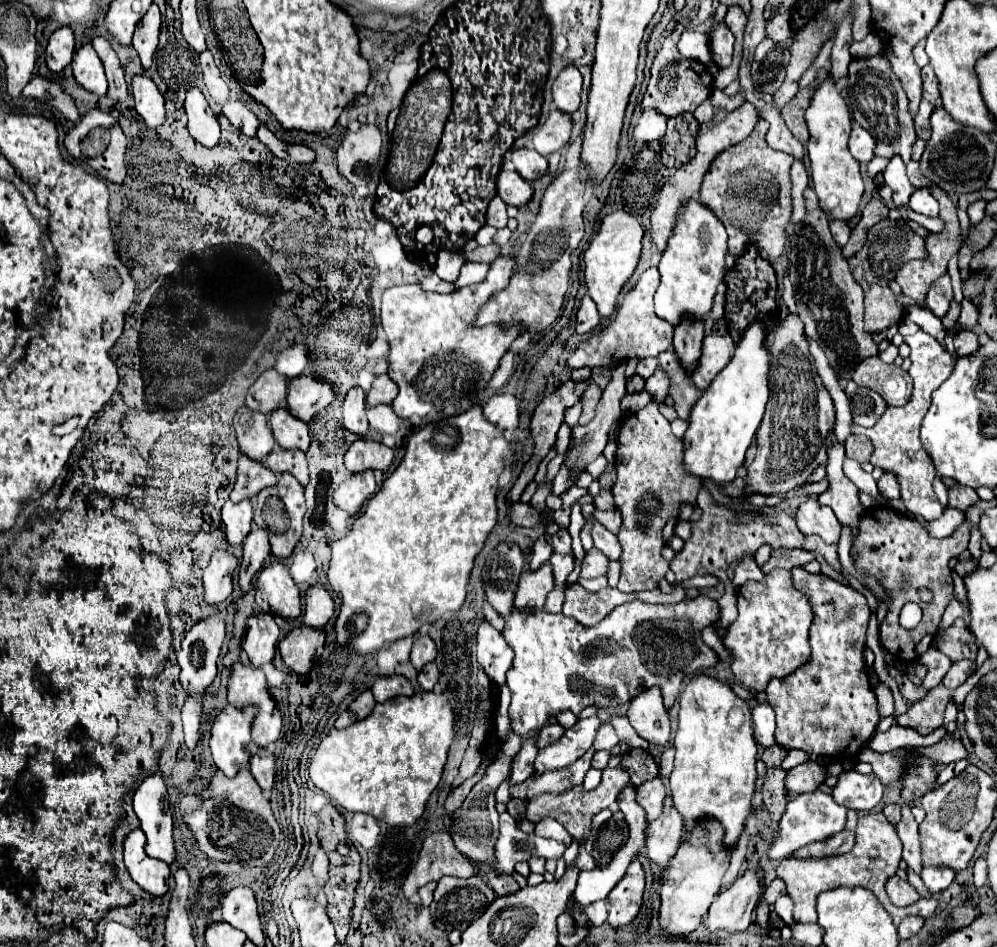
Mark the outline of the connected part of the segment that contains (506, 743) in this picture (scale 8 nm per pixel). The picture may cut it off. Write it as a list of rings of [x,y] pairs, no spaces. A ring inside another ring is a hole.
[[[510,731],[506,735],[506,739],[500,745],[500,751],[496,755],[496,759],[490,763],[490,767],[486,769],[484,777],[472,787],[470,795],[466,797],[466,801],[462,803],[462,807],[452,815],[452,835],[454,835],[454,845],[458,847],[458,851],[466,851],[466,855],[470,855],[470,859],[474,859],[474,863],[478,863],[478,867],[482,867],[482,879],[490,883],[490,887],[496,891],[496,895],[510,895],[516,893],[520,887],[518,883],[512,879],[512,875],[496,875],[490,867],[490,863],[494,861],[494,839],[498,839],[498,811],[496,811],[496,789],[498,785],[510,777],[510,767],[512,761],[516,757],[516,753],[520,751],[522,745],[522,737],[516,735],[514,731]]]

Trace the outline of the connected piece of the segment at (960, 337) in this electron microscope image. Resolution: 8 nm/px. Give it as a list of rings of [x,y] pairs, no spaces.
[[[964,329],[954,335],[954,347],[956,347],[958,357],[966,357],[966,355],[972,355],[974,351],[978,351],[980,343],[978,343],[978,337],[974,331]]]

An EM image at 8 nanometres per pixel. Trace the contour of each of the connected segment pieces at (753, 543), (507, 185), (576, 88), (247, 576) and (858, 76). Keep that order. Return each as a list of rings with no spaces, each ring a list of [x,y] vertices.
[[[700,489],[698,493],[698,505],[702,509],[702,517],[698,521],[692,521],[692,537],[684,543],[682,551],[674,555],[670,561],[670,569],[676,575],[676,581],[686,581],[694,575],[716,575],[722,581],[726,581],[726,567],[744,555],[754,555],[760,545],[770,545],[772,549],[806,549],[820,553],[830,567],[838,575],[842,575],[836,545],[826,545],[822,539],[814,539],[814,535],[805,536],[796,527],[796,521],[786,515],[780,507],[768,507],[762,515],[756,513],[734,513],[722,505],[718,505],[708,489]]]
[[[502,169],[498,179],[496,179],[496,187],[498,187],[498,195],[502,197],[502,201],[506,205],[514,205],[514,207],[522,207],[532,199],[532,185],[522,179],[516,171],[506,171]]]
[[[568,65],[552,85],[552,97],[562,113],[574,113],[580,107],[582,75],[574,65]]]
[[[252,529],[250,535],[246,537],[242,545],[242,561],[240,561],[240,573],[238,573],[238,583],[242,595],[246,595],[252,589],[256,573],[262,569],[266,557],[270,555],[270,543],[266,539],[266,531]]]
[[[878,55],[870,59],[854,59],[850,63],[846,93],[846,103],[850,105],[854,121],[862,125],[866,131],[870,131],[876,139],[874,155],[884,159],[900,155],[902,161],[908,163],[912,145],[916,141],[916,133],[912,125],[912,115],[908,111],[908,97],[902,91],[898,77],[890,71],[890,63],[886,63],[886,59]]]

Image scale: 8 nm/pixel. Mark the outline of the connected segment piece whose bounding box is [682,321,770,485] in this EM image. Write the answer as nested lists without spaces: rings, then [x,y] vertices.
[[[752,323],[736,345],[736,353],[716,375],[698,403],[690,413],[690,427],[684,433],[684,469],[688,475],[700,479],[712,479],[718,485],[726,485],[736,479],[738,469],[744,465],[746,449],[752,445],[754,435],[760,427],[764,407],[768,403],[768,369],[770,353],[766,349],[766,329],[764,325]]]

